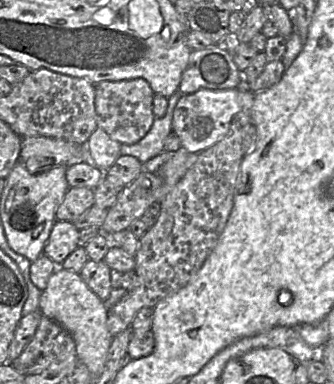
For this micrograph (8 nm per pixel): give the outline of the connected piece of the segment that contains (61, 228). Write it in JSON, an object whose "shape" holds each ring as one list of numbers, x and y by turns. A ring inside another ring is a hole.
{"shape":[[56,220,44,246,44,253,60,265,79,246,79,230,76,226,69,221]]}

